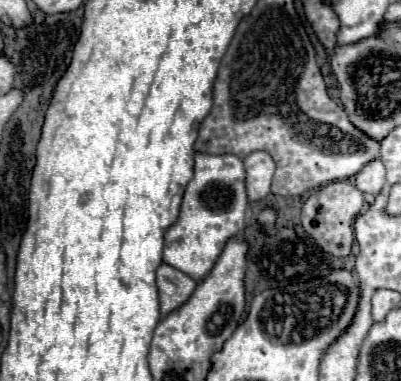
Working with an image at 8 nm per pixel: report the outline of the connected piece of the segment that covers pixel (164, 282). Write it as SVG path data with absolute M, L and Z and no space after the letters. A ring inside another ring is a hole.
M160 264L160 268L156 270L156 284L160 292L162 316L168 316L176 308L180 308L196 288L196 282L190 276L168 264Z

